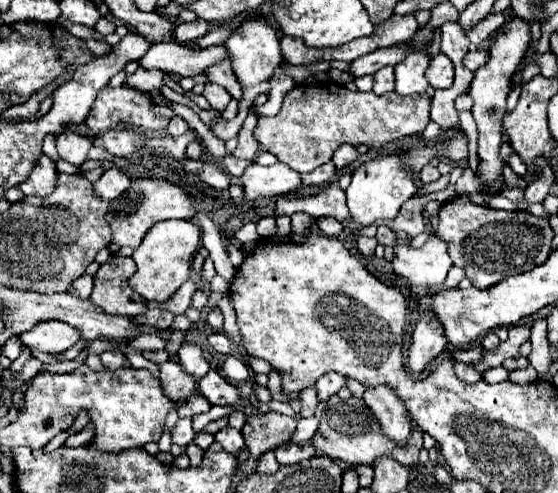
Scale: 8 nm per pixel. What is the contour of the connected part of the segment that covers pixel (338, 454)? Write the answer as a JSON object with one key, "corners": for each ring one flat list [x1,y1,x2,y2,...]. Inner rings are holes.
{"corners":[[334,395,328,401,326,411,322,415,322,427,318,429,318,433,314,435,314,439,310,443,318,451,322,451,322,455,334,459,336,463,374,467,374,461,378,461,380,457,392,457,400,465,414,469,418,463,418,453,422,449,422,431,415,428,412,435,408,437,408,445,400,447,392,439,388,439,380,433,380,423,372,417,372,411,368,409,368,405,364,405,362,399,350,397,348,401,342,401,338,395]]}

